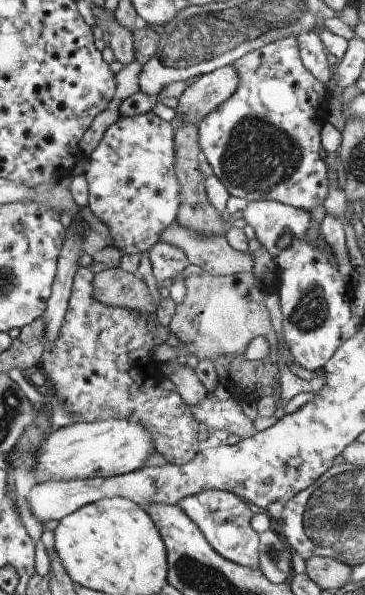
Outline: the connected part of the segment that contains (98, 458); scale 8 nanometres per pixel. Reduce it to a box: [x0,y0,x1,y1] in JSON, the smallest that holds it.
[31,419,155,481]

